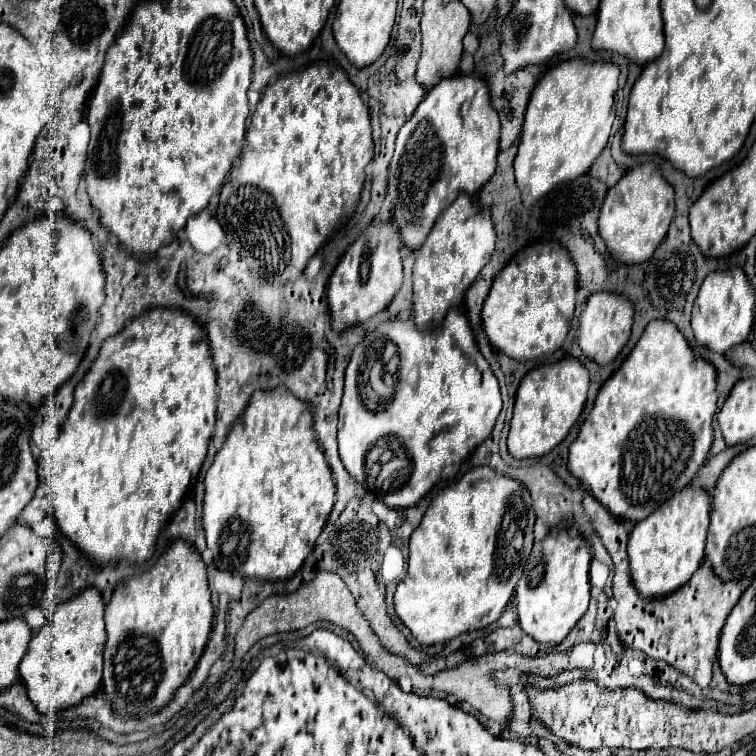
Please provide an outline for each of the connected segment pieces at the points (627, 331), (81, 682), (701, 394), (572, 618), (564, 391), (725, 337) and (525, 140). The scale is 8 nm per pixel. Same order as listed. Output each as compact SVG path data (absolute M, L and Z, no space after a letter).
M597 292L591 294L587 300L587 306L581 314L581 324L577 330L577 344L583 350L583 354L597 364L609 364L617 358L617 354L623 350L631 336L631 326L633 326L633 308L627 298L621 294L611 294L611 292Z
M87 588L75 598L57 606L51 620L33 634L29 650L19 664L27 696L41 714L59 712L77 706L83 698L93 696L101 688L103 650L105 650L105 604L99 590Z
M651 320L647 324L647 330L643 332L643 336L639 338L637 346L631 350L631 354L627 356L627 360L621 364L621 368L603 384L603 388L599 390L597 394L597 400L595 400L595 406L591 410L591 416L589 416L589 422L583 422L581 430L579 430L579 436L577 440L571 444L569 448L569 472L579 478L583 484L587 484L587 488L591 490L591 494L595 498L599 498L599 502L603 502L603 506L607 506L607 510L623 520L631 520L631 522L639 522L643 518L647 518L651 512L655 512L667 498L671 498L673 494L677 494L679 490L683 490L685 486L691 484L695 472L699 470L699 466L705 462L707 458L707 452L711 448L711 442L713 442L713 414L717 410L717 392L715 392L715 368L713 364L709 364L707 360L703 358L697 358L693 354L693 350L689 348L685 336L675 328L675 324L671 324L669 320Z
M569 530L551 532L533 546L525 572L515 590L519 624L523 632L541 644L561 644L589 606L591 548L585 540L573 540Z
M565 358L555 364L539 366L525 374L519 384L511 418L507 448L513 458L539 458L549 454L579 420L589 390L589 372L575 360Z
M741 268L709 274L701 284L691 314L691 328L697 342L703 348L717 354L725 354L729 348L743 344L753 328L753 308L755 308L755 292L749 286L747 276Z
M567 60L559 66L551 68L535 86L523 122L523 132L519 140L519 152L515 156L515 182L521 190L521 200L527 208L531 208L541 196L553 190L557 184L571 182L581 174L589 172L591 164L607 146L611 126L613 126L613 104L617 92L619 68L611 62L595 62L589 64L585 60Z

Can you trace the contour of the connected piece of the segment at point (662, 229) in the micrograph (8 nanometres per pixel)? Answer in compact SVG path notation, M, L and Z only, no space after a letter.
M641 164L609 188L599 214L599 236L615 260L623 264L641 264L653 256L655 248L667 236L673 214L673 188L663 180L655 164Z

